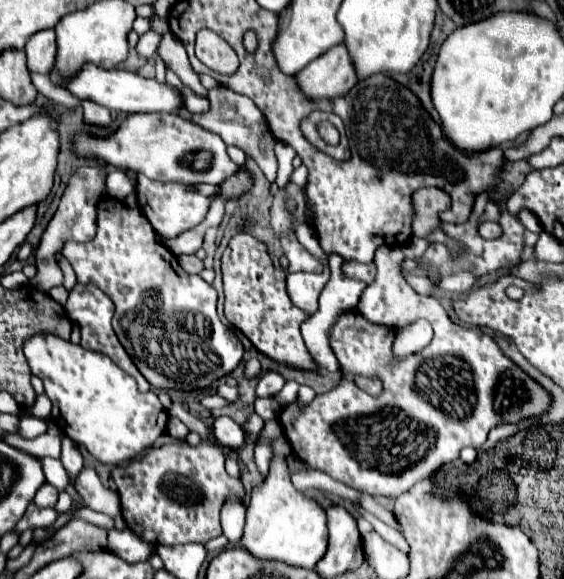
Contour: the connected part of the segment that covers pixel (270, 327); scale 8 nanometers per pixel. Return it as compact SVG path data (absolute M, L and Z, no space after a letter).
M235 235L223 251L221 273L225 291L223 313L227 321L237 327L259 353L273 359L275 363L301 371L317 371L317 365L309 355L299 329L310 315L291 303L285 287L285 273L273 267L265 245L251 235Z

